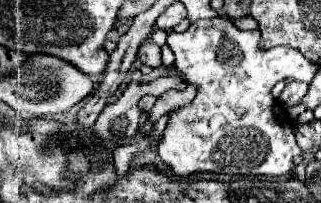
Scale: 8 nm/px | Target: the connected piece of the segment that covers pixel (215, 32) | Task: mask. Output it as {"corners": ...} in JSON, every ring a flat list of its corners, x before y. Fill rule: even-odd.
{"corners":[[225,16,191,22,191,26,185,32,169,33,167,44,175,55,174,66,183,72,186,82,197,87,197,96,193,102,169,112,169,124,157,148,161,160,169,166,173,176,187,178,199,172,213,172,213,174,239,174,239,176,253,174,253,176,279,178,291,174,293,158,301,156,303,150,295,142,293,126,291,120,287,118,287,112,283,110,283,106,279,106,277,100,273,100,271,88,279,80,297,78,299,50,289,46,261,50,257,30,253,32,237,30,235,24]]}

